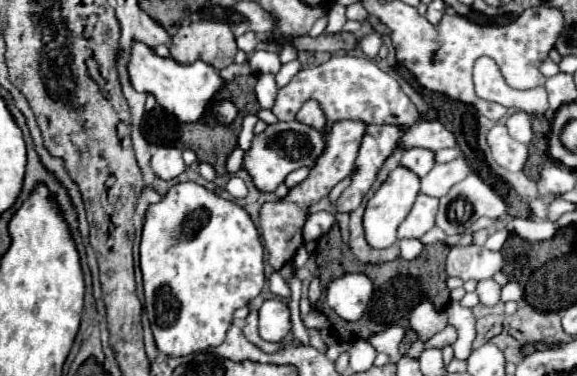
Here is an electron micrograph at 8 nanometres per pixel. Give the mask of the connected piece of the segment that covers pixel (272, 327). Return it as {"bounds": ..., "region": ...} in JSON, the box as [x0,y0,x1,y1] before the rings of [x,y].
{"bounds":[259,299,291,343],"region":[[[269,299],[259,309],[259,333],[265,341],[279,343],[291,331],[289,307],[281,299]]]}

